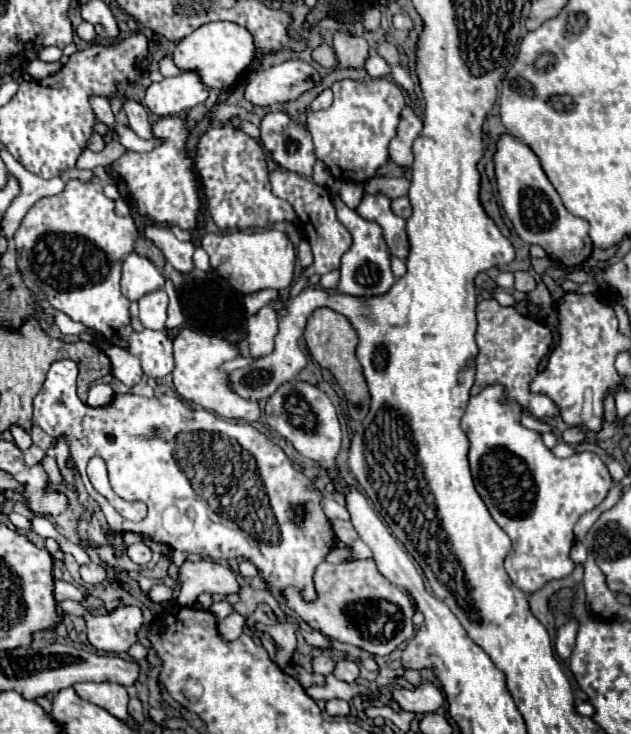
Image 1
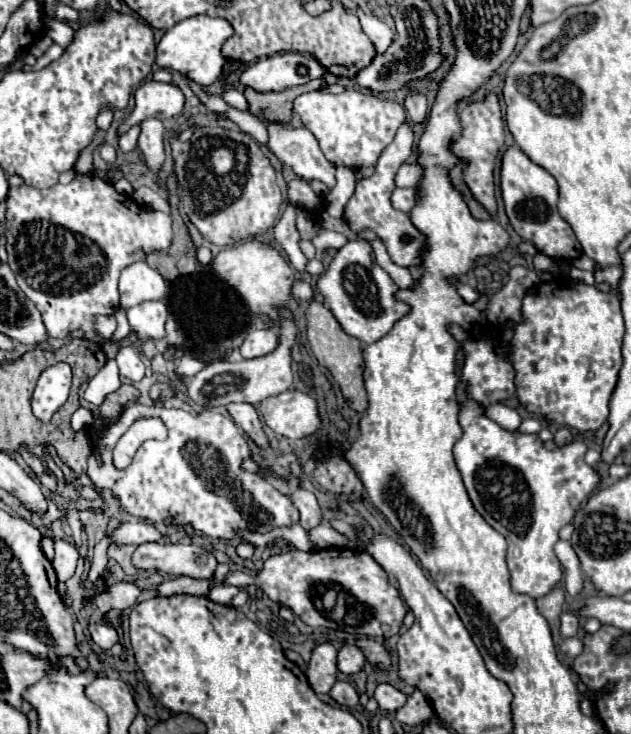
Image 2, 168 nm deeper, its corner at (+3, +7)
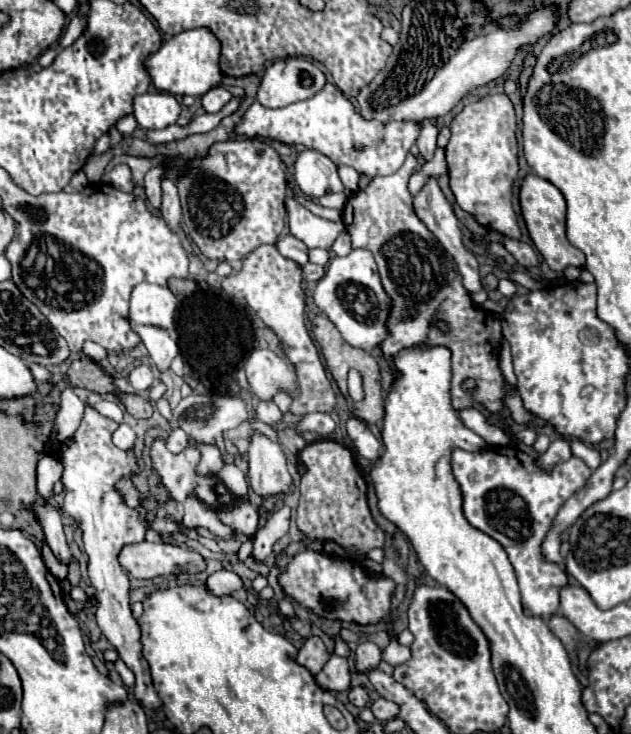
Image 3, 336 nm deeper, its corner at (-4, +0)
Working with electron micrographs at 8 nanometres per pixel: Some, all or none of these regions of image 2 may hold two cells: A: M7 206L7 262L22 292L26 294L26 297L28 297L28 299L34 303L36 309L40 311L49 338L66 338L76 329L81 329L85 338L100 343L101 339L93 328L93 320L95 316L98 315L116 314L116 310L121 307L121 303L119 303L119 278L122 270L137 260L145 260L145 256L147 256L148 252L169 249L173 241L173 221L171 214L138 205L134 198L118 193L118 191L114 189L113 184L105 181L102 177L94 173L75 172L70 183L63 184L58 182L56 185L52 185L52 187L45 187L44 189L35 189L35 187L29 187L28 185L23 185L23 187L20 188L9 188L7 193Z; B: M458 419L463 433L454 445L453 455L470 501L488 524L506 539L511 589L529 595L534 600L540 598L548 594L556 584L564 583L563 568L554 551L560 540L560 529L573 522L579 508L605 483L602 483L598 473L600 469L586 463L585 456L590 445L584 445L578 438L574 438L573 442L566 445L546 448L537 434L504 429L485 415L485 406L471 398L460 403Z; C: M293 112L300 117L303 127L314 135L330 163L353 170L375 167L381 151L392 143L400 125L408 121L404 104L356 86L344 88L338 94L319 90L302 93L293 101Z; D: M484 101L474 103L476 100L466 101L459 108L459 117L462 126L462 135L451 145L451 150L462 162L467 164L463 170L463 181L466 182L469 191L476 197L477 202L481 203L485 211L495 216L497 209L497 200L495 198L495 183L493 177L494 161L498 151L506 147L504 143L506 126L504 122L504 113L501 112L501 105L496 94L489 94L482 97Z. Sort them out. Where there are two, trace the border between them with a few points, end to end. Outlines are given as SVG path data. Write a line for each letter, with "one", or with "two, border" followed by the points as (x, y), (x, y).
A: one
B: one
C: one
D: one

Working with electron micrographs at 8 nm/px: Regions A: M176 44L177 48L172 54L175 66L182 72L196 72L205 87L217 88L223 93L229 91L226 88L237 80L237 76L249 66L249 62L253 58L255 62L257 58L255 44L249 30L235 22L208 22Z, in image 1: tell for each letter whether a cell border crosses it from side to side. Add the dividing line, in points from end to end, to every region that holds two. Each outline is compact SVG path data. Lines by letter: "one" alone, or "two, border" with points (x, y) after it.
A: one

